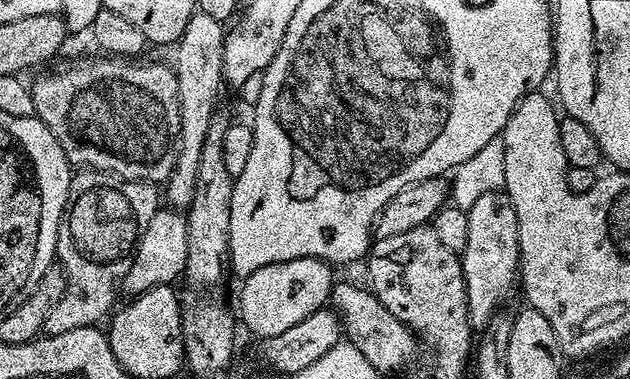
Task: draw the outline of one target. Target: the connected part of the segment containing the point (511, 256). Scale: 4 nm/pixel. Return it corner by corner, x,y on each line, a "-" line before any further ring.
500,190
482,195
477,202
466,211
469,218
469,242
461,253
463,277
467,291
467,309
472,329
482,330
500,311
499,308
507,300
511,287
516,287
519,271
519,231
517,230
517,210
513,210
513,202
506,191

